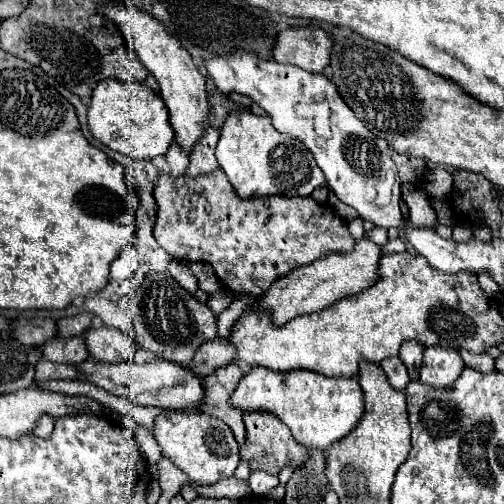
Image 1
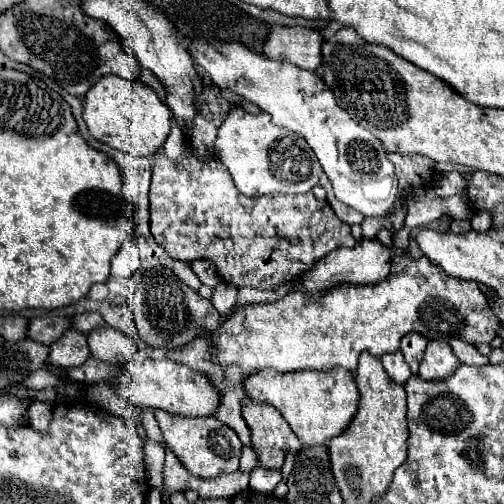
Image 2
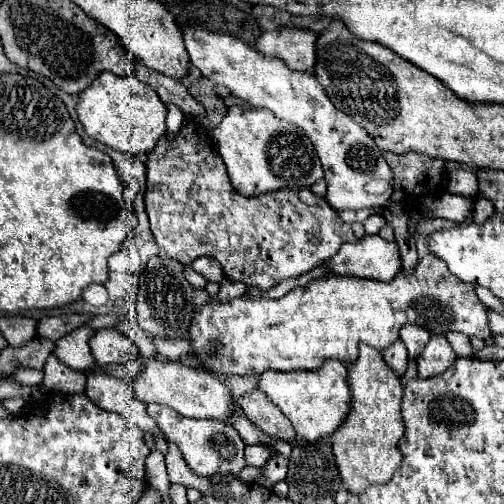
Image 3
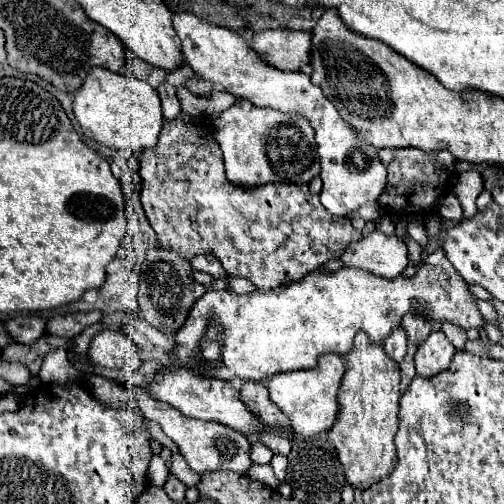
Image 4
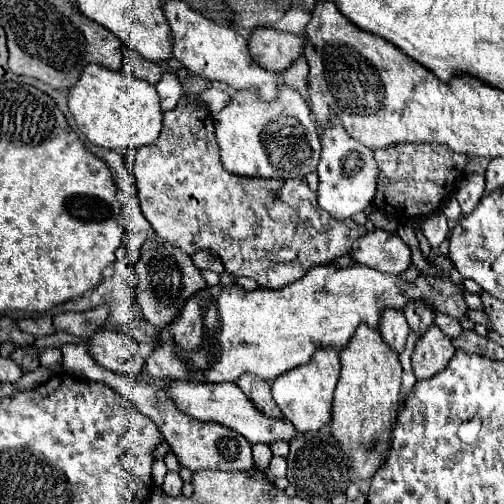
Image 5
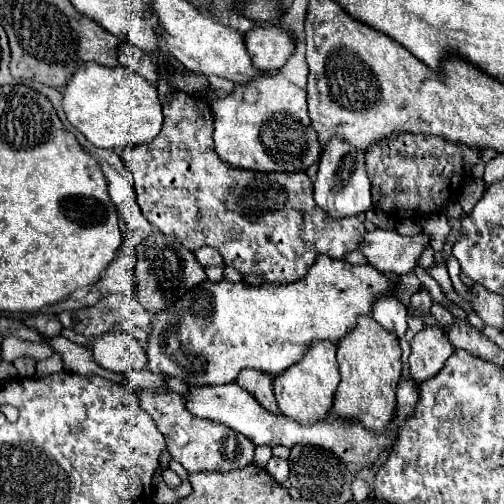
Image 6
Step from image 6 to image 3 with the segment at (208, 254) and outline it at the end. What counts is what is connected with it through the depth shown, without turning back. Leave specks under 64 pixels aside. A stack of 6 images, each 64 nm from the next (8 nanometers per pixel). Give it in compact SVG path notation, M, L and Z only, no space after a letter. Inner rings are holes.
M196 258L194 262L192 262L192 268L198 272L198 274L202 274L208 282L222 282L224 280L224 272L222 272L222 268L220 268L220 264L216 264L216 260L212 260L212 258Z

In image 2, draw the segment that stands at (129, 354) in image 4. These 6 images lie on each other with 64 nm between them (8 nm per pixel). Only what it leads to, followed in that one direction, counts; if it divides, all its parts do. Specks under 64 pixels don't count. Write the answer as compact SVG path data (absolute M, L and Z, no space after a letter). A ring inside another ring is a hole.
M104 326L88 332L88 346L94 358L108 364L126 364L136 354L136 346L126 334L104 334Z

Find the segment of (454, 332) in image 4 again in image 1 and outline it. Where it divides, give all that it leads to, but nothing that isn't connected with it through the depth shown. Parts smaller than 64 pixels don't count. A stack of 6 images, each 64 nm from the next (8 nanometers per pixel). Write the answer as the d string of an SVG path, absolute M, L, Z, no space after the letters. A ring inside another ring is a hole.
M460 352L464 364L468 368L474 368L478 372L496 372L496 366L494 366L494 358L490 354L470 354L470 352Z

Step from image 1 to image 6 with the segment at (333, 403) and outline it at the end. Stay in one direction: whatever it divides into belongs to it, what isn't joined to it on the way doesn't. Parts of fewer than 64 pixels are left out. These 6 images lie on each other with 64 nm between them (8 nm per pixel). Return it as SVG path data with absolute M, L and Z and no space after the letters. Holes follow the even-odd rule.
M322 340L312 344L308 356L304 356L300 364L294 364L292 368L284 370L280 376L274 378L274 396L284 416L296 422L300 420L300 424L316 424L328 418L338 382L340 382L340 374L336 362L336 344L328 344Z

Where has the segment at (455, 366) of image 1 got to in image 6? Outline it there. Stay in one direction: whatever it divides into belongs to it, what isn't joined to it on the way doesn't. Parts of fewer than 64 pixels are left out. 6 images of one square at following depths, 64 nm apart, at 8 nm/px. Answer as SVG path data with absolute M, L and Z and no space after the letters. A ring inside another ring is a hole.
M426 326L412 340L410 354L410 374L416 382L424 382L432 378L440 368L444 368L446 360L452 356L454 346L448 340L448 334L440 326Z

